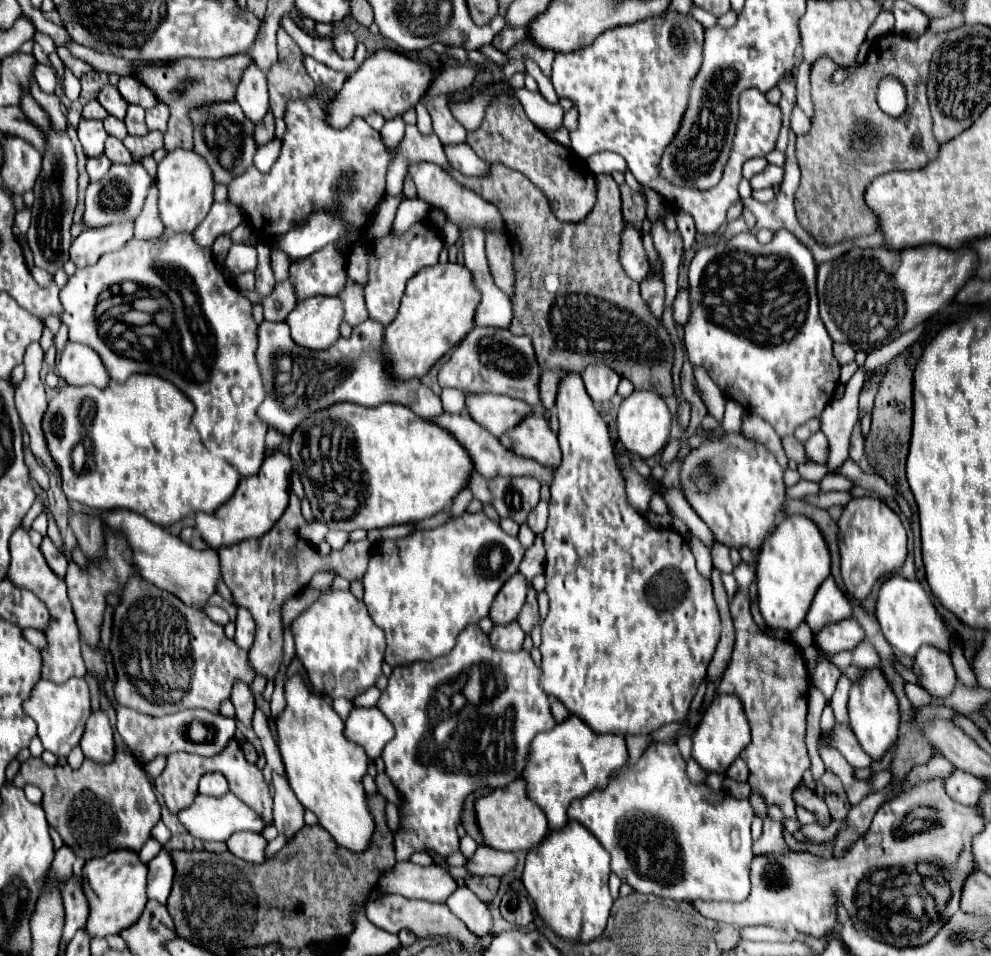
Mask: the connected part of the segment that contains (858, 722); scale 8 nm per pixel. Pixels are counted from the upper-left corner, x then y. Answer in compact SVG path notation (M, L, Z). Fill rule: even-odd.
M881 668L861 670L861 676L853 680L851 684L847 710L849 710L849 724L859 744L873 760L879 760L883 752L893 746L893 742L897 740L897 730L899 730L899 702Z

